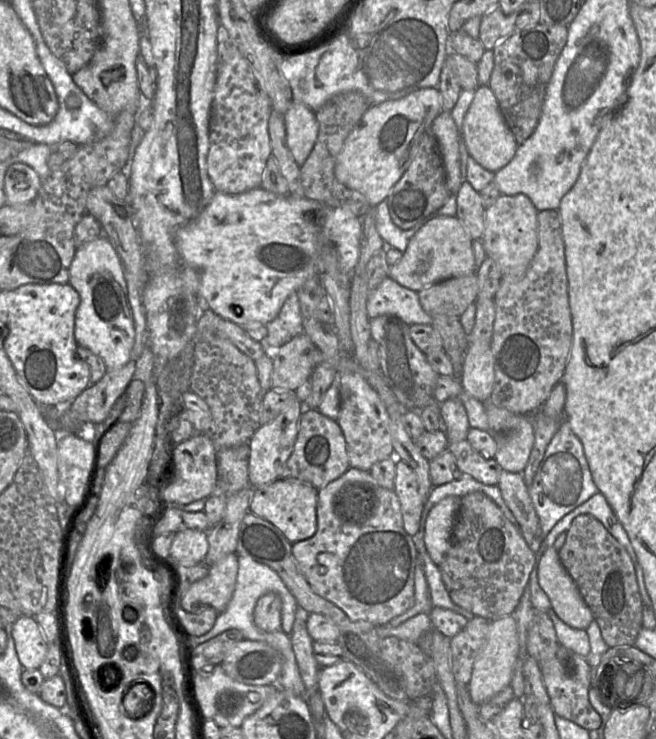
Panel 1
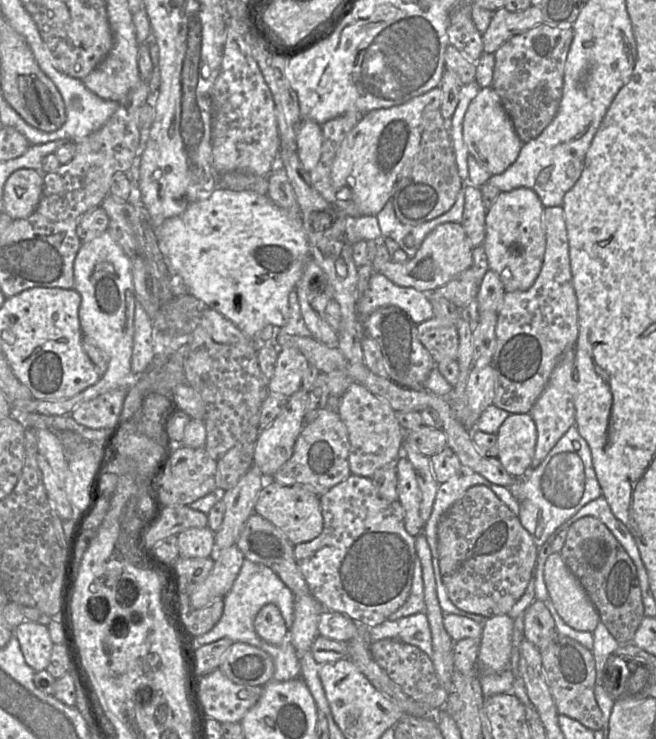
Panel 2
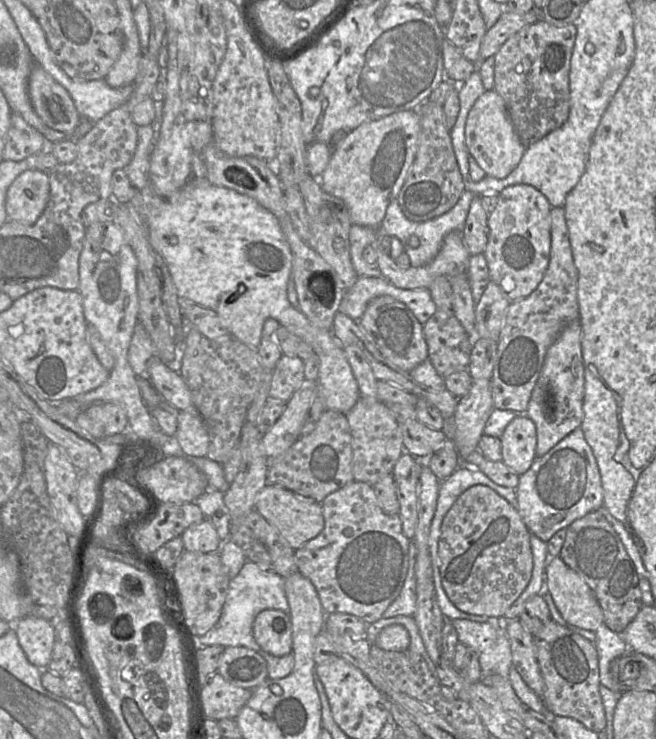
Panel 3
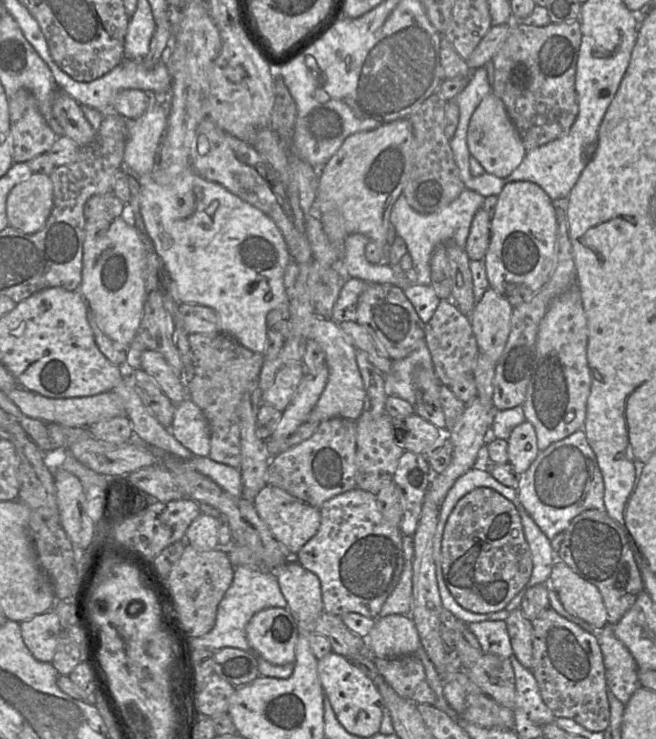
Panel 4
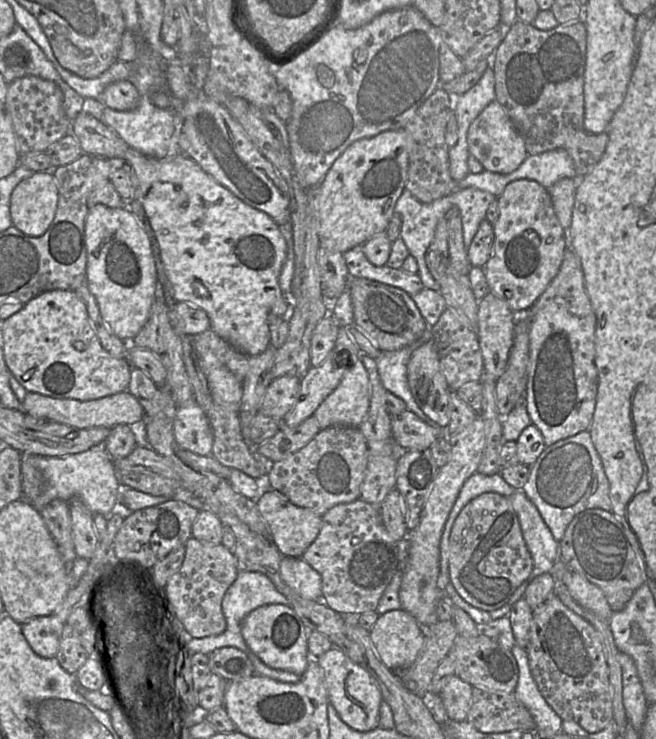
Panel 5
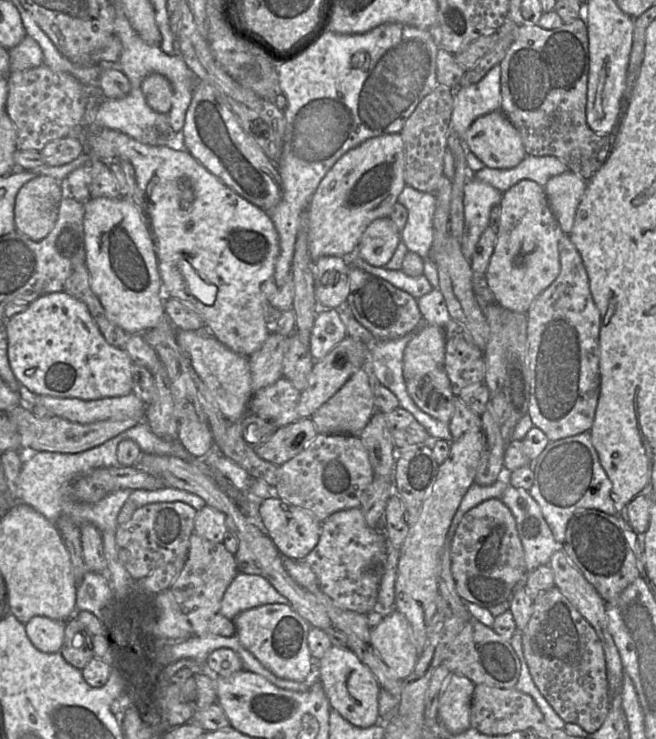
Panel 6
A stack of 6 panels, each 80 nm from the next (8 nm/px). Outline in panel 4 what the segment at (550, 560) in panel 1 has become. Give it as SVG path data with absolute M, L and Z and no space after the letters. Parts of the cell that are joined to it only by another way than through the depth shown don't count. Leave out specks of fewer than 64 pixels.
M556 559L548 583L550 588L557 593L561 604L568 613L586 621L597 629L607 625L607 610L597 587L576 574L564 562Z

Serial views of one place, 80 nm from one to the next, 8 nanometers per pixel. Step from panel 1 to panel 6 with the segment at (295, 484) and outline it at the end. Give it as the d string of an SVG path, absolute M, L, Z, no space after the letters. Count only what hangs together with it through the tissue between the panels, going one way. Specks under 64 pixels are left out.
M279 497L263 499L258 505L260 526L267 533L283 558L303 560L317 545L321 524L310 511L290 504Z

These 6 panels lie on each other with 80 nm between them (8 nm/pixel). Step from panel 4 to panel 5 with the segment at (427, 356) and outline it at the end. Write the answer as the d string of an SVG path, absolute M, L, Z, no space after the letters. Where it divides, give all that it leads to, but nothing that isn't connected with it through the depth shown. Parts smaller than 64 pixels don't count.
M418 341L396 351L382 351L376 359L379 377L387 391L405 402L407 410L415 413L425 423L439 429L445 435L445 428L440 427L418 407L408 385L407 364L412 352L421 343L422 341Z

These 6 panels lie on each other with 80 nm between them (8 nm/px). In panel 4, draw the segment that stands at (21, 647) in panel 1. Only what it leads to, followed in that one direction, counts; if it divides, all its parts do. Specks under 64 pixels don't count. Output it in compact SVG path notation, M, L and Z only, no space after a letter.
M50 609L19 624L22 639L34 658L51 663L62 630L56 612Z

